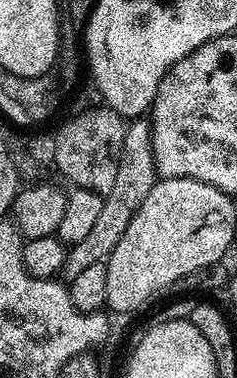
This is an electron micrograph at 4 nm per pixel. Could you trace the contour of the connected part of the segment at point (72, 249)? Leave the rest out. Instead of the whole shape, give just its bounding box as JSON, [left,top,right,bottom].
[60,118,156,282]

